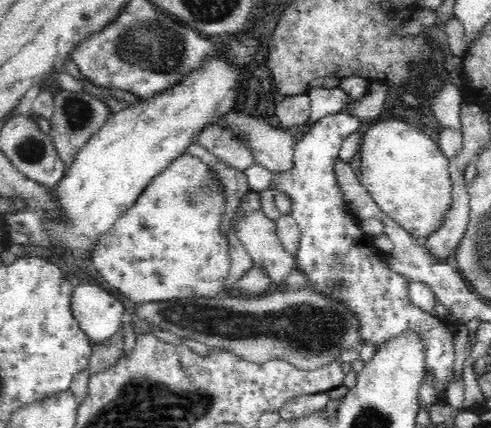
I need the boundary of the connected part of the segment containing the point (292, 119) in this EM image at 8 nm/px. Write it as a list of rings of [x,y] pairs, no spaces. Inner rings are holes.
[[[307,93],[284,95],[275,108],[280,125],[289,131],[300,129],[308,120],[310,101]]]

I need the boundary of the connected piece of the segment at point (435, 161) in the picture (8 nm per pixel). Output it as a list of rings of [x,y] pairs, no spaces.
[[[395,116],[378,118],[363,133],[360,152],[360,166],[356,167],[357,179],[367,190],[372,200],[390,218],[393,218],[413,237],[428,238],[444,224],[454,202],[453,182],[449,173],[449,159],[438,147],[437,137],[430,137],[419,131],[413,124],[402,122]]]

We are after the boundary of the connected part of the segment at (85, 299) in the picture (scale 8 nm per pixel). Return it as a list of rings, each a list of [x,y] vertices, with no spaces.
[[[76,284],[76,286],[72,286],[70,307],[72,307],[72,317],[92,344],[100,344],[120,333],[123,326],[124,304],[116,298],[115,292],[106,291],[94,284]]]

